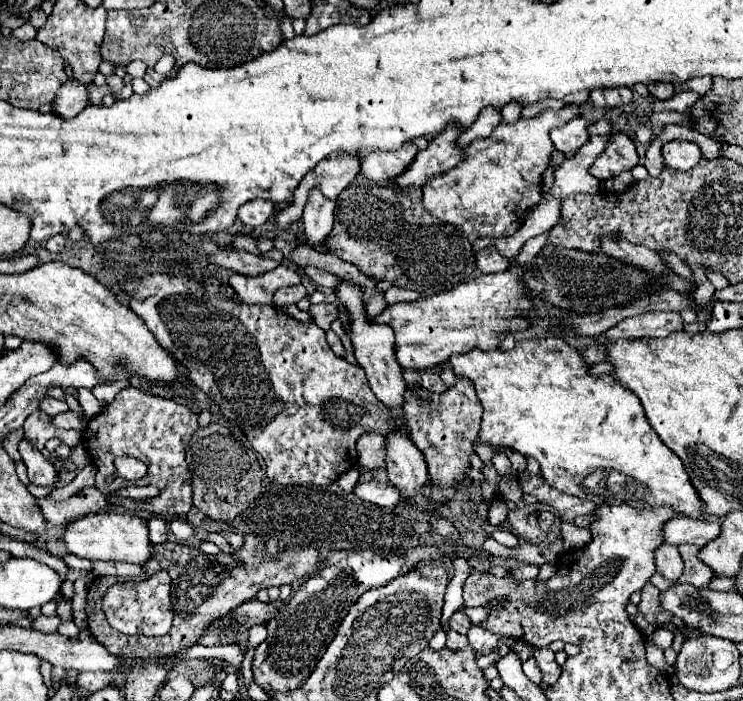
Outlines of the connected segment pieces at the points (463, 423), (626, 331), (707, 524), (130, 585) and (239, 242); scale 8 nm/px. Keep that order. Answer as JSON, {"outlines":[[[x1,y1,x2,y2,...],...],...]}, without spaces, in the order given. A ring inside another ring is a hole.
{"outlines":[[[467,378,457,380,453,388,447,388,443,394,429,392,425,388,407,388,405,392,405,420,411,432,411,438,417,442,417,448,423,452,429,478,439,486,463,486,469,482,465,470,469,468,469,456,475,452,475,438,481,424,481,406,475,398,475,388]],[[649,312,643,316,625,318,605,332,607,342,617,340,639,340,639,338,665,338,671,332,683,330,683,320,679,314]],[[679,516,675,520,669,520,663,528,663,540,675,546,679,544,705,546,719,534,721,534,721,518,715,518,715,516,709,516,709,518]],[[153,574,149,580,123,580,113,584,103,596,103,612,111,628,123,634,143,634,143,636,163,636,171,628,171,596,169,596,169,574]],[[235,236,231,246,237,246,237,250,241,250,241,248,249,250,251,254,255,254,255,250,257,250,257,242,253,236]]]}

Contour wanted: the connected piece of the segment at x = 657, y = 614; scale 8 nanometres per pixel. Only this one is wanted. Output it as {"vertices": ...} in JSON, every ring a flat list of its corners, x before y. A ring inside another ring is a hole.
{"vertices":[[649,582,641,590,641,602,639,602,639,612,645,616,647,622,657,624,659,628,667,622,671,622,671,616,667,610,659,608,659,590]]}

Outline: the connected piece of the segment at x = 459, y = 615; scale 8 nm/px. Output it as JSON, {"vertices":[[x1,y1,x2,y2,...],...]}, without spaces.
{"vertices":[[457,610,457,612,451,616,449,626,451,626,451,630,455,630,455,632,459,632,459,634,467,634,467,630,469,630,473,624,471,624,471,620,469,620,461,610]]}

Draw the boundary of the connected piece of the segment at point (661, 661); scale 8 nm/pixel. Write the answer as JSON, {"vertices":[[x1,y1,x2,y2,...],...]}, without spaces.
{"vertices":[[647,644,645,650,647,650,647,660,649,660,651,666,655,666,655,668,661,670,661,672,667,672,667,670,669,670,669,664,665,662,665,658,663,658,663,650,661,650,659,646,655,646,655,644]]}

